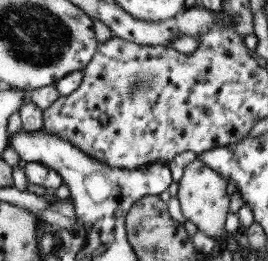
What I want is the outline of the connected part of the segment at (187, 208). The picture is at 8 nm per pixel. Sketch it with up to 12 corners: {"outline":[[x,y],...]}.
{"outline":[[198,156],[177,198],[198,230],[221,240],[229,214],[226,177]]}

